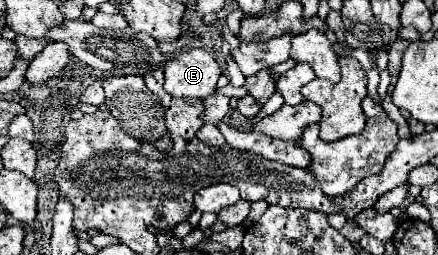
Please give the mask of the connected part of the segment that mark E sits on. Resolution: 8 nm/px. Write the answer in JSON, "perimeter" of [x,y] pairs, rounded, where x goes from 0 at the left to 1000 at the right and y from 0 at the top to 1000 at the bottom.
{"perimeter":[[[438,188],[425,204],[402,212],[397,227],[384,227],[374,251],[374,290],[379,290],[379,322],[374,322],[374,353],[402,384],[416,376],[438,376],[438,384],[475,384],[493,361],[493,322],[507,290],[498,243],[466,204],[461,188]]]}

